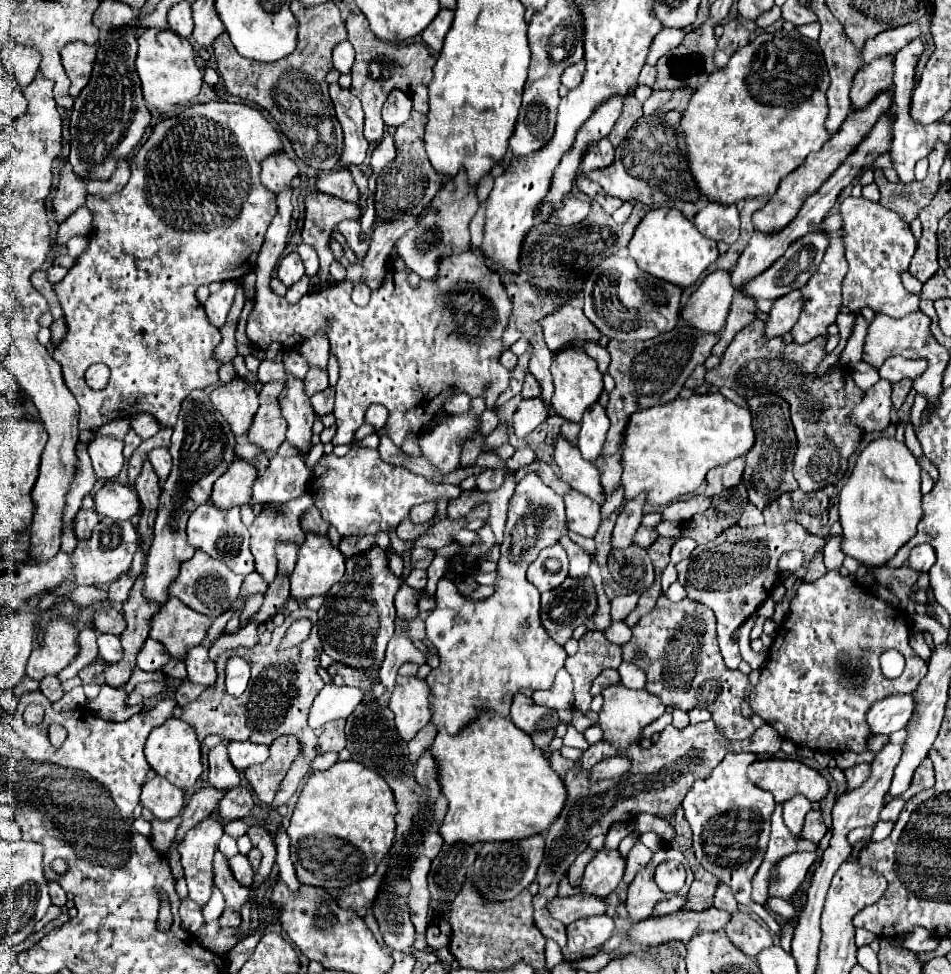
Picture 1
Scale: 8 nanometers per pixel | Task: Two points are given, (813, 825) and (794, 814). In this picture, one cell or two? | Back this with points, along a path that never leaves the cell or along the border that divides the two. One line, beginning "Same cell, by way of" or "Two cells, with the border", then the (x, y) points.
Two cells, with the border (799, 837), (799, 835), (801, 834), (801, 829), (806, 814), (808, 814), (808, 812), (810, 812), (810, 810), (812, 809)

